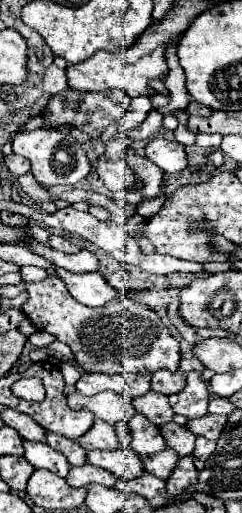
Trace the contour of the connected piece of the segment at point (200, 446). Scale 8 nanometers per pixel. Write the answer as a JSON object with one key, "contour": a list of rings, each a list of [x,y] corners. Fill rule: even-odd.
{"contour":[[[196,437],[196,447],[194,447],[194,459],[196,459],[196,469],[200,471],[206,463],[206,459],[212,455],[214,451],[214,441],[208,441],[204,437]]]}

